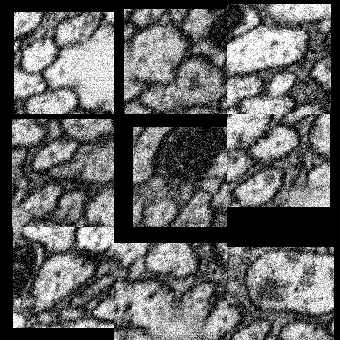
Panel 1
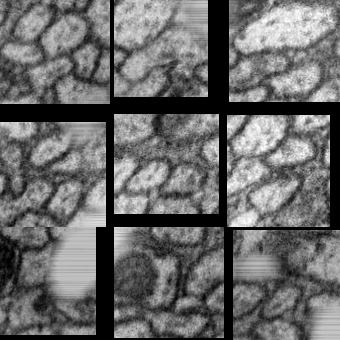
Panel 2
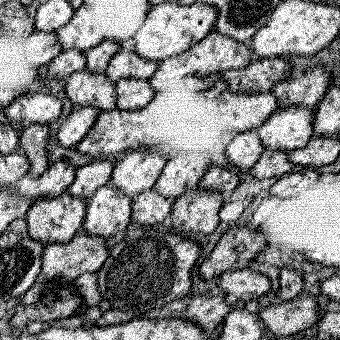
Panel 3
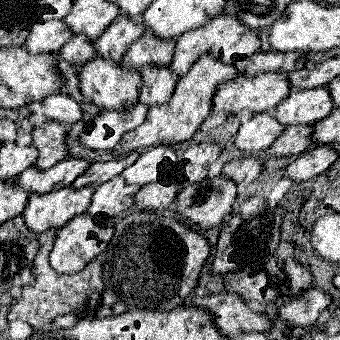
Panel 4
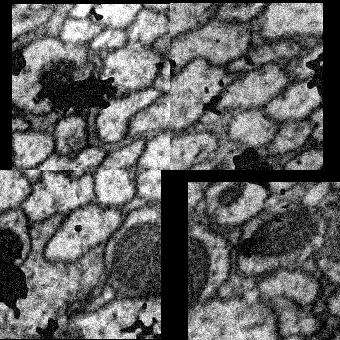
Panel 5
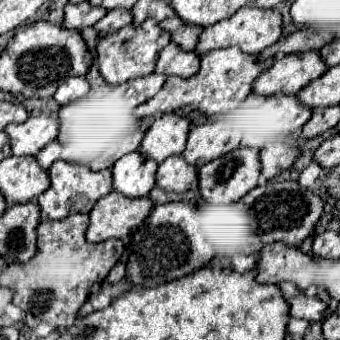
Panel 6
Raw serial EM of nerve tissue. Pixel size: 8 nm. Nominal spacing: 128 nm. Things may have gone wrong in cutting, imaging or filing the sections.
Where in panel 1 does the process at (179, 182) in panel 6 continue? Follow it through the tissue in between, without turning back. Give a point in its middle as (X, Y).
(123, 247)

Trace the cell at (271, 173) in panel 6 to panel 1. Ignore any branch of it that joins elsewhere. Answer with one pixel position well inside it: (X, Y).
(196, 216)

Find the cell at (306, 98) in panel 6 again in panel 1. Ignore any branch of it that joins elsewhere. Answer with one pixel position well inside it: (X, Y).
(247, 123)

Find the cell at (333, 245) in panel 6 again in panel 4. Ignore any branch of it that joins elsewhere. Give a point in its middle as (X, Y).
(298, 277)

